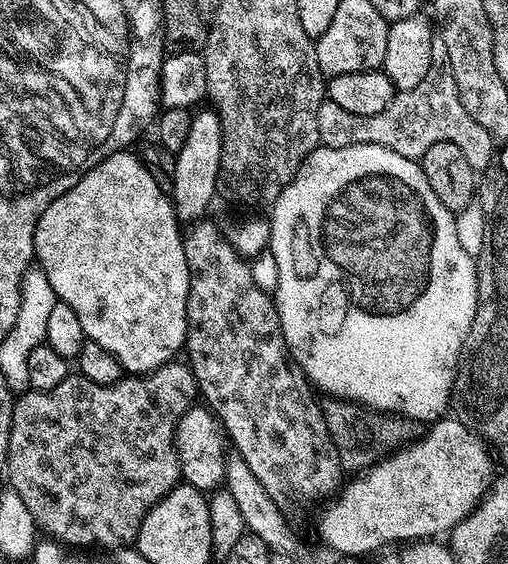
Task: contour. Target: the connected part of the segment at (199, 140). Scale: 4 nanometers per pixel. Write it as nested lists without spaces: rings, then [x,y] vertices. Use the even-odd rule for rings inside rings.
[[[198,110],[191,121],[191,133],[187,133],[187,141],[183,149],[175,153],[175,185],[171,192],[173,211],[182,224],[189,225],[200,220],[201,215],[217,195],[217,178],[219,165],[223,157],[223,125],[221,116],[216,110]]]

